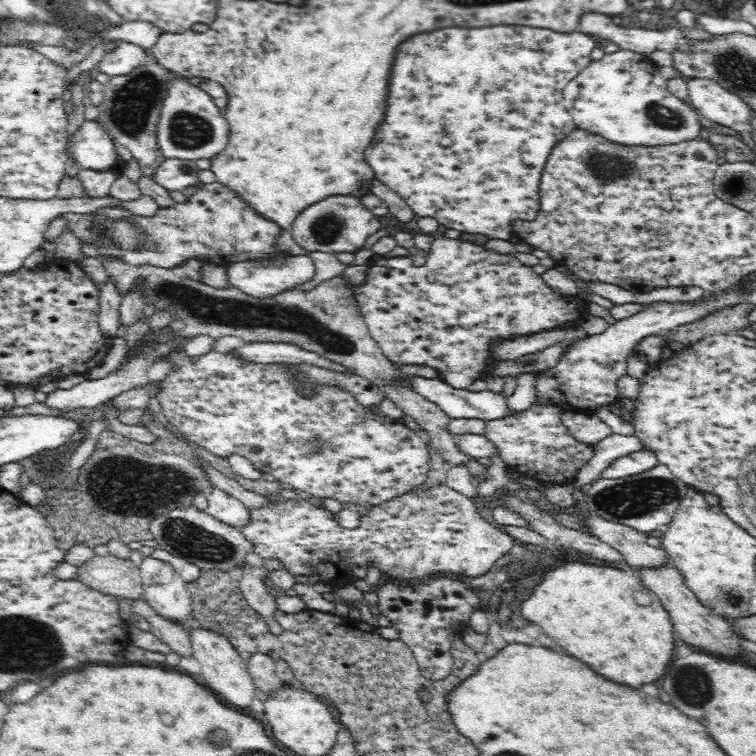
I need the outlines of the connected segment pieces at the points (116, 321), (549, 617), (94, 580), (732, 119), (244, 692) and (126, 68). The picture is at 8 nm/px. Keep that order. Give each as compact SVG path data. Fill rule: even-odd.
M113 280L100 281L99 285L99 299L100 299L100 327L102 333L112 338L116 337L116 332L120 328L120 306L122 306L123 297L113 284Z
M574 558L562 562L556 568L548 566L548 570L544 570L542 582L538 586L534 584L532 594L522 602L521 610L524 618L530 623L540 624L546 630L546 634L552 636L552 640L566 648L572 656L580 658L582 662L590 664L596 672L620 684L630 684L636 688L640 684L658 680L666 672L674 654L672 622L657 594L646 589L633 572L624 569ZM640 592L650 596L648 604L640 604L636 600L636 594Z
M111 553L105 556L95 554L83 562L77 567L76 579L118 599L143 599L145 596L140 567L129 558Z
M692 78L687 82L688 103L696 113L708 120L726 127L736 122L753 120L752 107L732 91L722 87L710 78Z
M193 624L189 629L192 643L192 654L202 662L202 682L210 686L210 690L216 694L225 704L247 707L252 702L252 696L258 693L254 681L251 680L247 668L246 659L239 656L235 646L230 640L222 636L222 633L211 632L210 629L199 628Z
M120 41L118 48L104 54L101 60L101 71L109 76L130 74L138 66L150 63L146 50L136 44Z

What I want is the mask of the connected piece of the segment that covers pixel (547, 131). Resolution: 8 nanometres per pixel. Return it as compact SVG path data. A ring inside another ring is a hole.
M486 26L470 30L442 28L430 34L418 34L418 38L410 38L410 42L402 46L398 62L394 62L394 74L390 74L390 98L386 100L386 118L382 126L378 126L374 142L366 150L367 164L372 166L375 180L382 181L387 188L398 193L418 217L436 218L439 224L460 232L485 234L490 238L512 241L511 225L514 220L533 221L538 218L540 210L538 193L542 170L552 148L576 128L570 114L566 114L566 106L562 106L562 90L566 88L566 82L574 78L574 74L580 74L580 70L591 64L590 55L596 44L592 36L578 30L571 34L558 34L557 31L530 26Z

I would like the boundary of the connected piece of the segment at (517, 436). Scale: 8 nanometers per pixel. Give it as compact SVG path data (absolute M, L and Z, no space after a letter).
M536 403L528 410L511 415L510 418L486 420L483 434L497 448L505 464L512 466L511 471L542 480L542 484L568 484L577 472L593 457L594 446L578 442L560 422L560 406Z

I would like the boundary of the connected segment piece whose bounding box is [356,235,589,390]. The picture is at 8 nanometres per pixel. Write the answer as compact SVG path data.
M439 235L434 238L431 243L432 252L428 252L428 262L422 266L415 266L411 256L398 258L398 260L386 260L386 262L378 262L376 266L370 268L368 276L368 284L364 288L356 288L356 302L360 307L360 312L370 331L371 337L378 343L382 352L392 361L400 364L414 364L414 366L430 366L434 368L440 376L440 379L448 383L452 388L466 390L468 386L472 386L476 380L480 378L482 372L488 372L490 368L486 366L488 362L488 348L490 342L496 338L498 340L506 340L520 335L538 334L538 332L548 332L554 329L566 329L571 324L578 324L584 321L588 316L588 302L580 299L575 295L565 295L557 293L551 289L540 274L536 274L533 268L525 266L521 262L521 257L514 253L500 253L493 249L488 249L485 245L470 243L462 239L454 239Z

